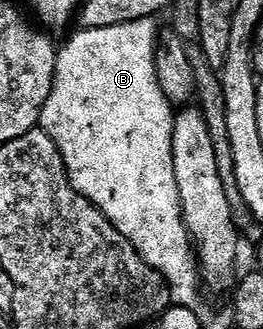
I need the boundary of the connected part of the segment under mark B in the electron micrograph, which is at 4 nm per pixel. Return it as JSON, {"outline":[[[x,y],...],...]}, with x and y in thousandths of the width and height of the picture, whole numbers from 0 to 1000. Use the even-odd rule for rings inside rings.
{"outline":[[[586,55],[525,58],[475,76],[414,76],[399,88],[289,91],[289,106],[243,143],[221,146],[202,271],[163,322],[148,386],[202,416],[293,587],[384,635],[445,708],[536,769],[567,809],[616,830],[650,884],[654,924],[757,951],[772,933],[776,863],[726,711],[696,678],[688,599],[658,520],[669,340],[627,283],[612,283],[612,258],[597,258],[589,67]]]}

